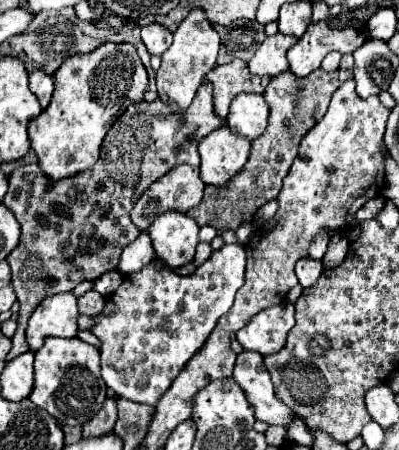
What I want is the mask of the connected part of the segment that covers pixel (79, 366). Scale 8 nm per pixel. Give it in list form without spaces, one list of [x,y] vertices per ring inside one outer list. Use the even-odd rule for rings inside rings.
[[[48,337],[44,347],[36,351],[36,381],[30,399],[46,409],[60,425],[84,425],[94,417],[106,401],[106,383],[100,377],[100,353],[96,347],[72,337]]]

